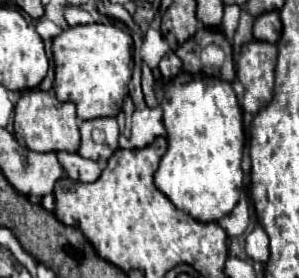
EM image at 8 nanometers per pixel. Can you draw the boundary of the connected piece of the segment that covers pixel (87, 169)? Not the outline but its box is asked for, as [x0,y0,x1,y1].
[58,152,102,182]

